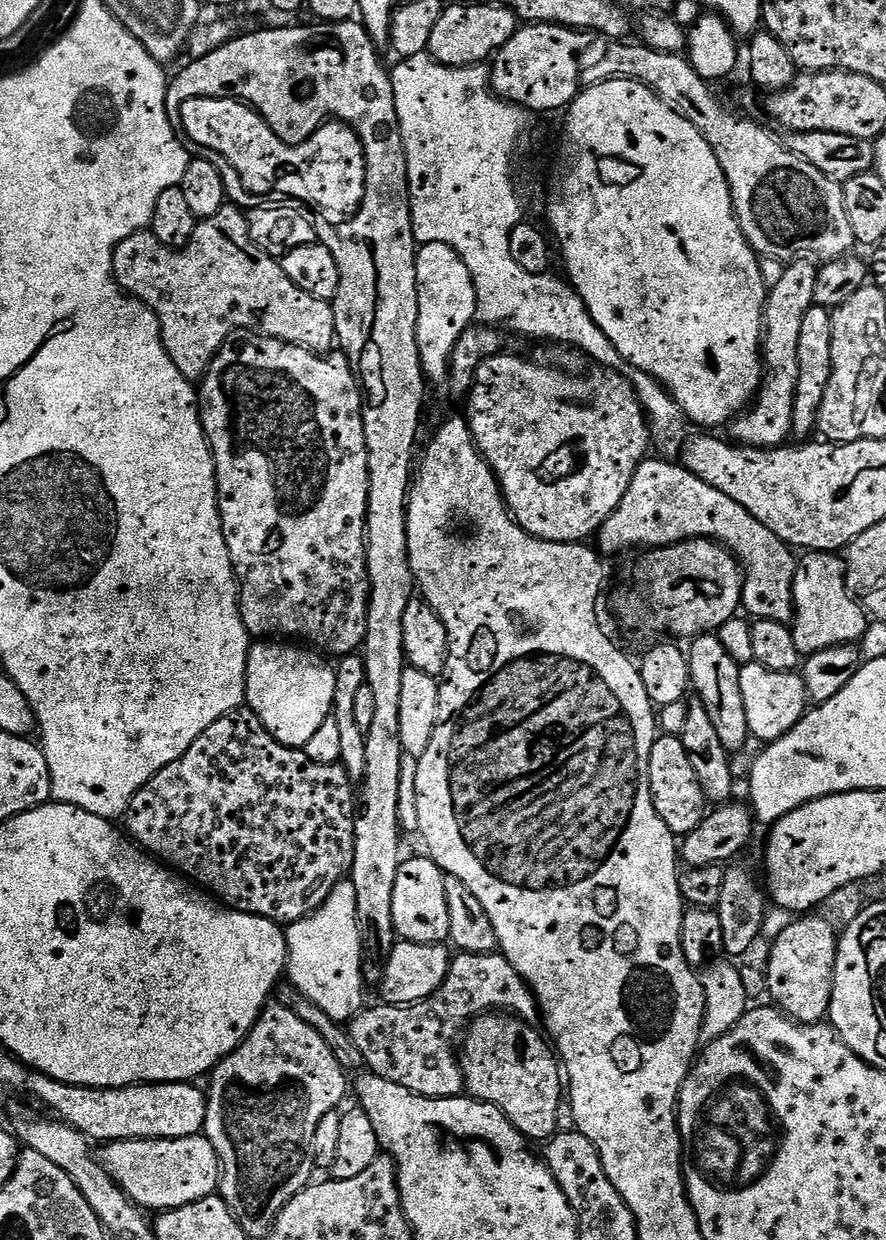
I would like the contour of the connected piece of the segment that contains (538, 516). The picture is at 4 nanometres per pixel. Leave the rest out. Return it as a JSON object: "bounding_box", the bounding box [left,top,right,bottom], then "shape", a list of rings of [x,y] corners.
{"bounding_box":[466,354,649,544],"shape":[[[501,354],[492,356],[489,360],[483,360],[476,371],[476,378],[470,393],[472,401],[469,402],[468,413],[466,413],[468,426],[472,429],[473,438],[476,439],[476,446],[495,472],[497,480],[500,482],[500,489],[504,491],[504,501],[508,503],[512,517],[519,522],[522,530],[526,530],[531,536],[559,544],[587,541],[589,539],[587,536],[595,537],[599,533],[600,527],[606,522],[606,518],[610,514],[614,514],[614,510],[622,502],[626,490],[630,490],[630,482],[634,478],[638,466],[649,455],[649,419],[636,396],[631,379],[618,372],[613,372],[610,368],[596,366],[593,367],[593,372],[588,372],[585,376],[571,376],[570,373],[563,372],[560,368],[543,368],[542,365],[535,364],[532,360],[523,360],[520,356],[508,355]]]}

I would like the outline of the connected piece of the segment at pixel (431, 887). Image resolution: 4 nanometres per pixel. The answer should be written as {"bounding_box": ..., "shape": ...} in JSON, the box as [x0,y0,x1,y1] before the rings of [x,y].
{"bounding_box":[394,855,450,944],"shape":[[[427,855],[412,856],[401,863],[398,879],[394,881],[394,926],[397,937],[401,940],[419,944],[442,944],[450,934],[450,906],[446,906],[446,873]]]}

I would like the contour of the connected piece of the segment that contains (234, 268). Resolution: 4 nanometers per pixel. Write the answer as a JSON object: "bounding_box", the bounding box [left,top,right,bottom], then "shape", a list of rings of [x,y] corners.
{"bounding_box":[114,206,337,382],"shape":[[[226,206],[222,210],[218,210],[218,214],[214,214],[210,218],[199,221],[197,223],[194,234],[190,238],[190,242],[182,249],[167,248],[162,242],[158,242],[158,238],[152,235],[151,231],[145,230],[136,232],[130,238],[123,240],[114,254],[114,274],[120,287],[128,293],[129,296],[135,296],[141,300],[144,305],[149,308],[158,318],[160,323],[160,333],[162,334],[162,342],[166,346],[166,350],[170,354],[170,358],[174,362],[174,366],[178,366],[178,370],[182,370],[182,374],[190,381],[199,382],[203,380],[208,368],[212,365],[212,359],[218,354],[218,350],[226,342],[226,338],[231,336],[237,330],[247,330],[249,332],[258,332],[266,336],[273,336],[287,344],[293,344],[299,348],[305,348],[317,354],[328,354],[333,351],[334,345],[337,343],[336,327],[334,326],[334,310],[331,303],[326,300],[319,300],[310,294],[306,294],[306,290],[302,290],[298,286],[294,286],[294,282],[290,282],[290,278],[286,274],[283,263],[277,257],[266,254],[254,242],[254,238],[250,238],[250,226],[248,225],[248,217],[239,207]]]}

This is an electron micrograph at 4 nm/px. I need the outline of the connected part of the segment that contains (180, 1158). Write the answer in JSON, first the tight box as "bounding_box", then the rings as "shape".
{"bounding_box":[102,1136,220,1214],"shape":[[[187,1136],[173,1140],[117,1140],[109,1143],[102,1155],[102,1163],[112,1183],[141,1210],[149,1208],[152,1214],[173,1212],[178,1206],[190,1206],[213,1195],[220,1186],[220,1159],[207,1136]]]}

